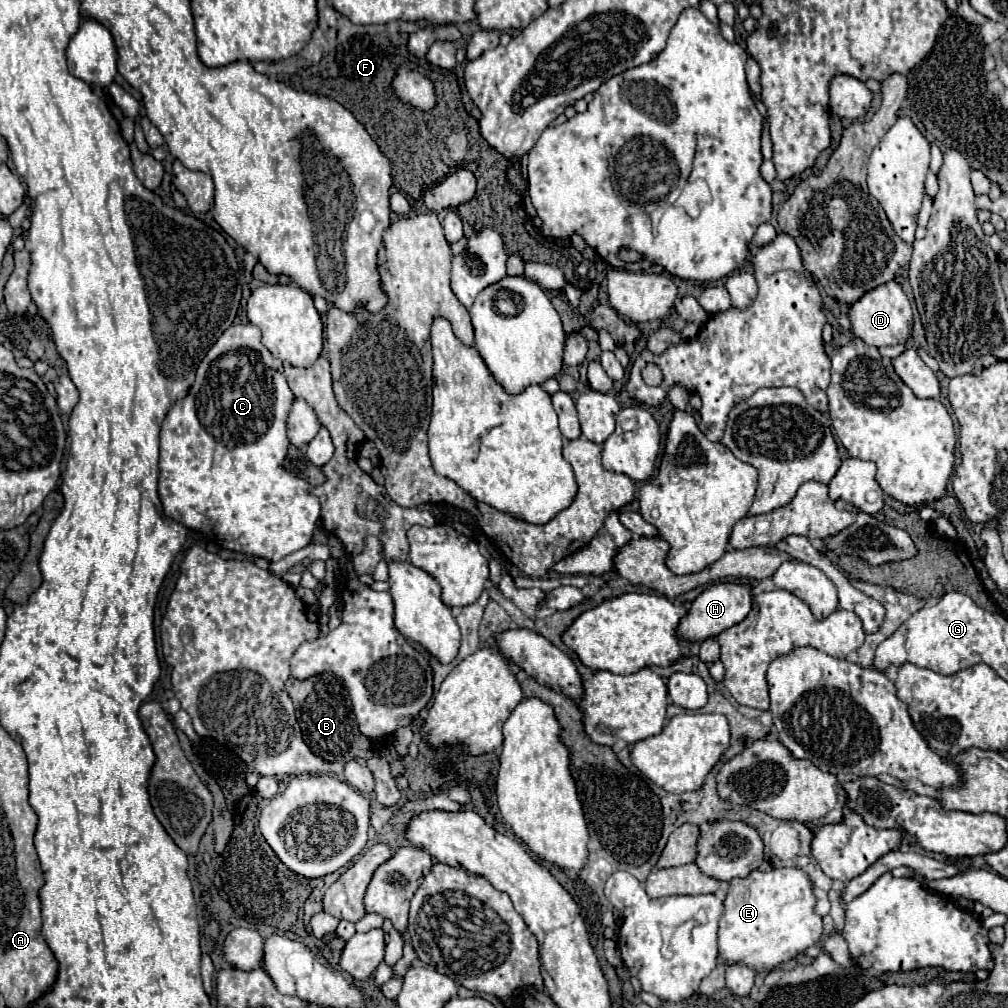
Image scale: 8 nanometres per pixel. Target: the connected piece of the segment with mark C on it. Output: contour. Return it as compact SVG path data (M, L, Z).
M233 324L231 328L227 328L219 340L213 344L213 348L207 352L207 356L203 358L203 362L197 368L197 378L195 384L191 386L189 394L177 402L161 428L161 456L159 456L159 496L163 502L163 512L167 518L181 522L183 526L191 528L191 530L199 530L203 534L207 534L209 538L213 538L219 546L247 554L247 556L257 556L257 558L265 558L269 562L277 562L281 558L285 558L287 554L305 548L311 542L311 534L315 530L315 522L321 514L319 508L319 500L309 492L309 484L297 476L291 476L285 468L283 468L283 460L289 448L289 438L287 438L287 410L291 408L293 402L293 394L287 386L287 380L283 376L283 364L279 358L275 358L261 342L261 330L253 324Z

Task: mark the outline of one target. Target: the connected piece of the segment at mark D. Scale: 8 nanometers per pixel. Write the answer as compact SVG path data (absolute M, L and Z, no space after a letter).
M895 280L875 286L873 290L865 292L857 302L853 302L849 306L849 320L851 320L851 332L869 346L879 348L879 346L905 344L911 338L911 326L913 326L911 304Z

